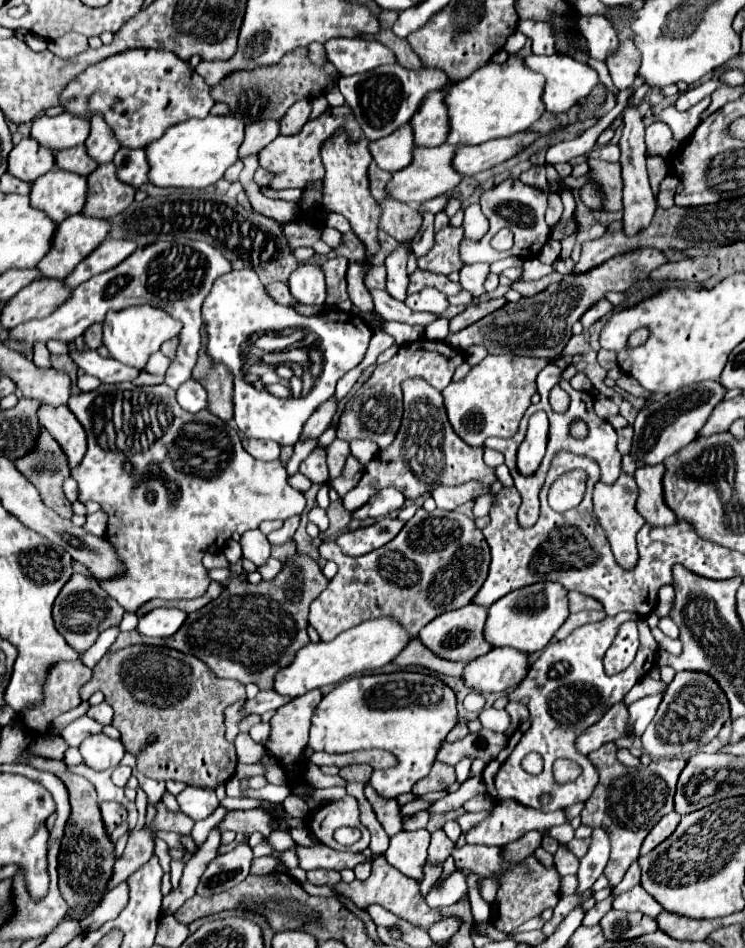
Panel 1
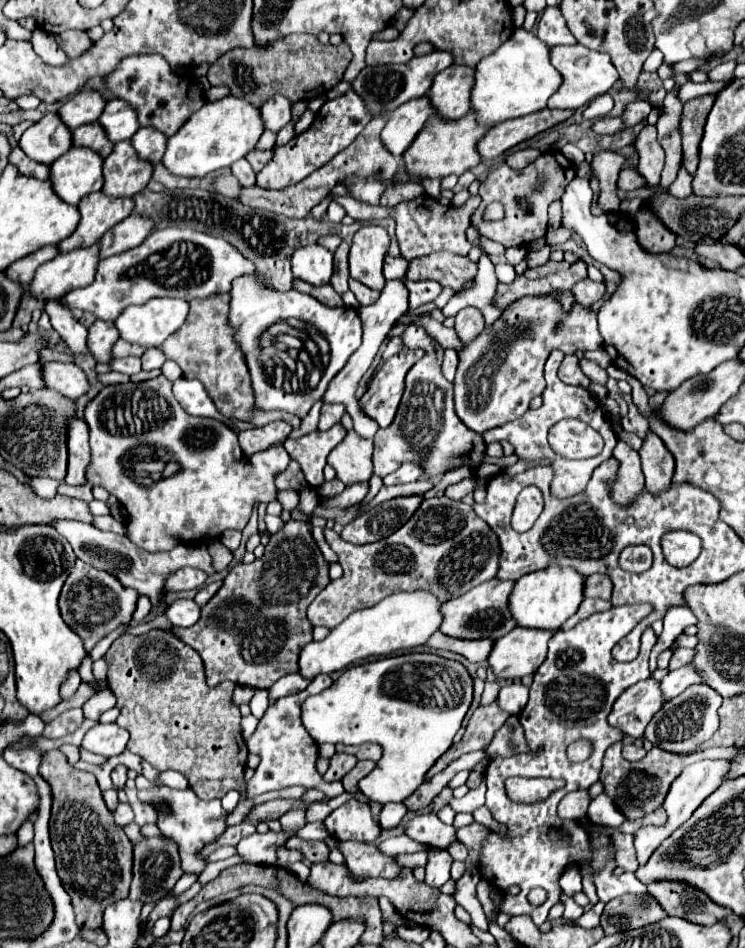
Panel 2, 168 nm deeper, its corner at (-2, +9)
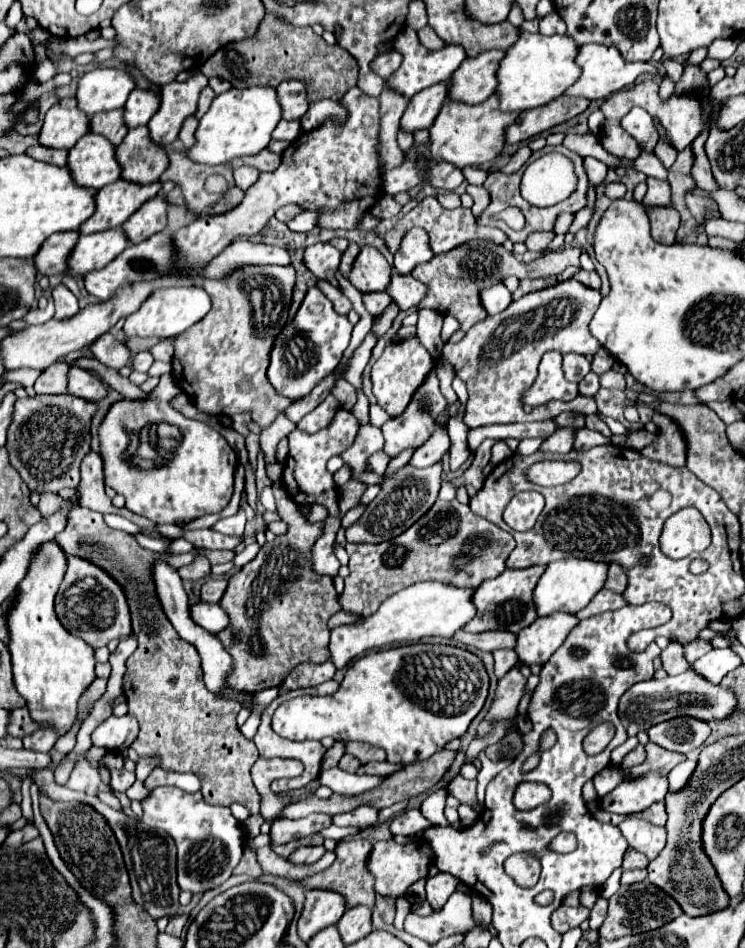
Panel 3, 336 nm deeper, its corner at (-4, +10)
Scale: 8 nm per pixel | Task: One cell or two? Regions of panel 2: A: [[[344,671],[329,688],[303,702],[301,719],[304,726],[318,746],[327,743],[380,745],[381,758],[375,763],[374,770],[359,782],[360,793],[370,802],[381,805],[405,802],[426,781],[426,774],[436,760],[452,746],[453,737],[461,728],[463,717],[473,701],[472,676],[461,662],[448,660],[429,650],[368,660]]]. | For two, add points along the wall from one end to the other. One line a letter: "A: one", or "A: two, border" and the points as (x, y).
A: one

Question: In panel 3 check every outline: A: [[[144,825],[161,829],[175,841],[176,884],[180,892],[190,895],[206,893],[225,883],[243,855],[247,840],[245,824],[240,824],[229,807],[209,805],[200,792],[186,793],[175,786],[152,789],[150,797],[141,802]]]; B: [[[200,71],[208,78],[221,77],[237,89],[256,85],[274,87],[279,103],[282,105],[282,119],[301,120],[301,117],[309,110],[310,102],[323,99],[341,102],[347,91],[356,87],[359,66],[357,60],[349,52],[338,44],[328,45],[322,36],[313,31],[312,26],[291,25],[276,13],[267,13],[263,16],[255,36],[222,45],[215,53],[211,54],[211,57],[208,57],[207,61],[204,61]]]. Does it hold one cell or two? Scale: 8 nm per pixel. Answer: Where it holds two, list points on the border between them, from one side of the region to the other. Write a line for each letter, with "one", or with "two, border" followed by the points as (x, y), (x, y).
A: one
B: two, border (276, 88), (288, 77), (298, 77), (305, 81), (307, 98), (310, 101)

